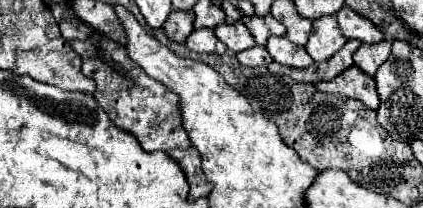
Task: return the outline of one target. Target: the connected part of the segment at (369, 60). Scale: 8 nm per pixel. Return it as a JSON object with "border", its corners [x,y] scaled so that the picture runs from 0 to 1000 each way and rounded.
{"border":[[[905,192],[905,202],[891,202],[891,212],[853,212],[849,240],[835,269],[835,298],[868,365],[887,365],[891,327],[920,279],[920,250],[924,250],[920,192]]]}

